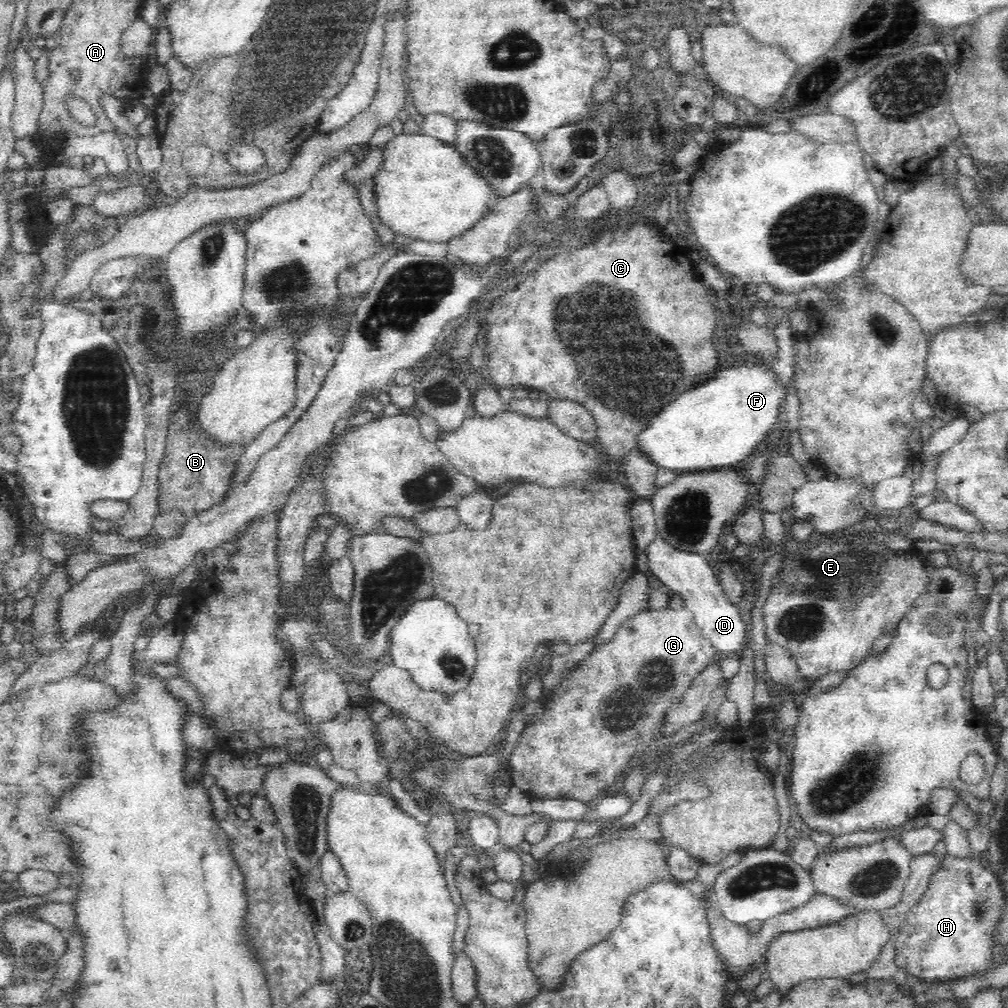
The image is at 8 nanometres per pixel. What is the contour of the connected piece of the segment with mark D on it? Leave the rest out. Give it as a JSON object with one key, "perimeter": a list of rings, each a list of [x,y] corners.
{"perimeter":[[[659,535],[648,546],[646,554],[649,560],[649,574],[658,577],[663,585],[682,596],[684,608],[694,616],[694,624],[718,654],[742,653],[748,644],[745,609],[729,602],[724,589],[718,585],[705,555],[677,550]]]}

